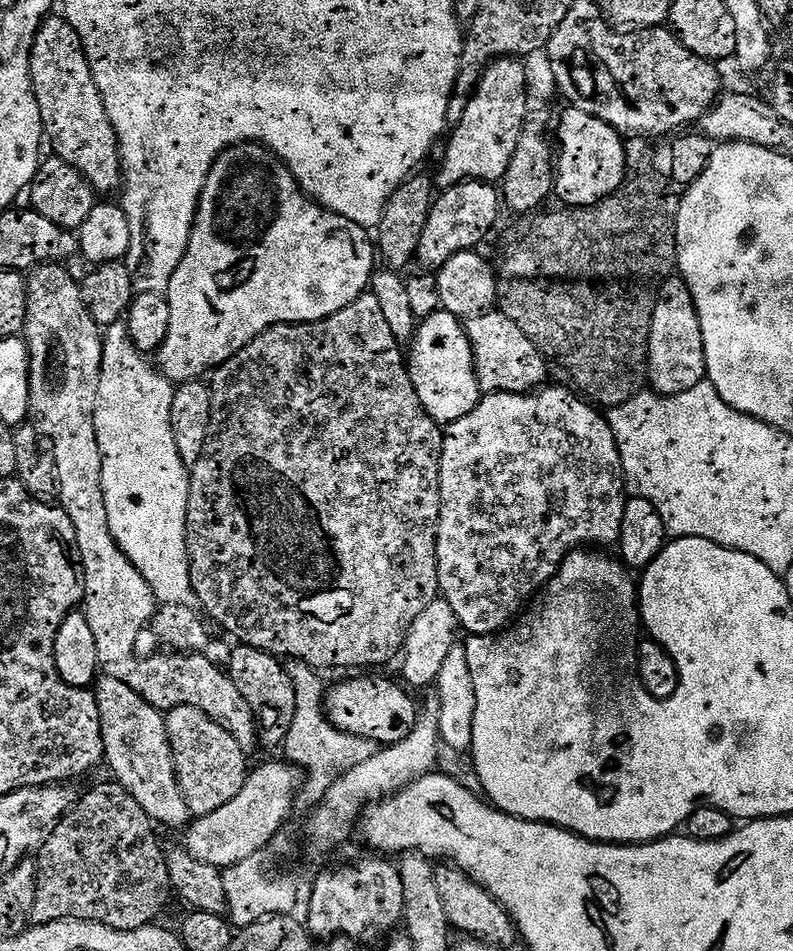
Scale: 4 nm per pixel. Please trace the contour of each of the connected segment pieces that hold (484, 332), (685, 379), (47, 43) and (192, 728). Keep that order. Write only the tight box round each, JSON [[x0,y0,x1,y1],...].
[[467,310,548,393],[647,274,706,395],[30,16,122,193],[166,706,249,818]]

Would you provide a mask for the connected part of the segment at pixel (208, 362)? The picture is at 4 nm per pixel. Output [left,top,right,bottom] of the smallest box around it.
[158,142,378,382]

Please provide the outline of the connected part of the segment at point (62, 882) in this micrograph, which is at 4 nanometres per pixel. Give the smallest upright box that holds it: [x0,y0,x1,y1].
[30,782,171,930]

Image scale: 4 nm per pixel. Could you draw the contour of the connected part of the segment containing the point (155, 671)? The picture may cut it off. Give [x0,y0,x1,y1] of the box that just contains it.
[75,516,160,709]

